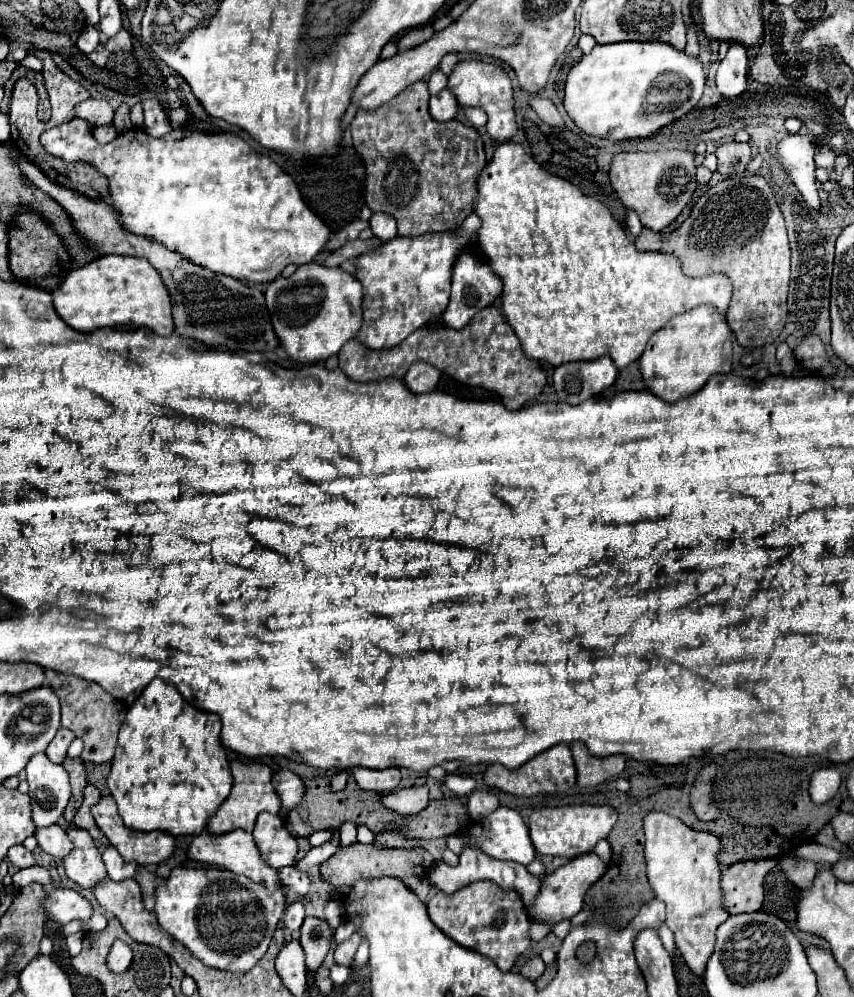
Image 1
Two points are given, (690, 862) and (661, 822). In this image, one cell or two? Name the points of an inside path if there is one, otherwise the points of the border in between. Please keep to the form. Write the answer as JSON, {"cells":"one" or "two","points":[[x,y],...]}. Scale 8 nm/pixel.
{"cells":"one","points":[[675,842]]}

